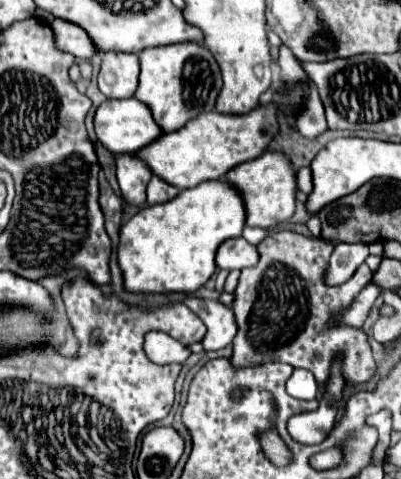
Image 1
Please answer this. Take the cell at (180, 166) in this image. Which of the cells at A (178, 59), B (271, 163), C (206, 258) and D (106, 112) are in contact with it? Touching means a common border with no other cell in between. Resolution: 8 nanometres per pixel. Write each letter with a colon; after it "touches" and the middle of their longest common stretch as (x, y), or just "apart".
A: touches (187, 122)
B: touches (243, 162)
C: touches (201, 182)
D: touches (147, 144)

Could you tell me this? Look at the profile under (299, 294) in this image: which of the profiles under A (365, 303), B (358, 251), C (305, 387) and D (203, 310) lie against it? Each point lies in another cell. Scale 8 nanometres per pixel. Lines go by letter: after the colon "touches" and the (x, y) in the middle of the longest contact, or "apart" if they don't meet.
A: touches (356, 296)
B: touches (328, 267)
C: touches (310, 372)
D: touches (235, 321)

